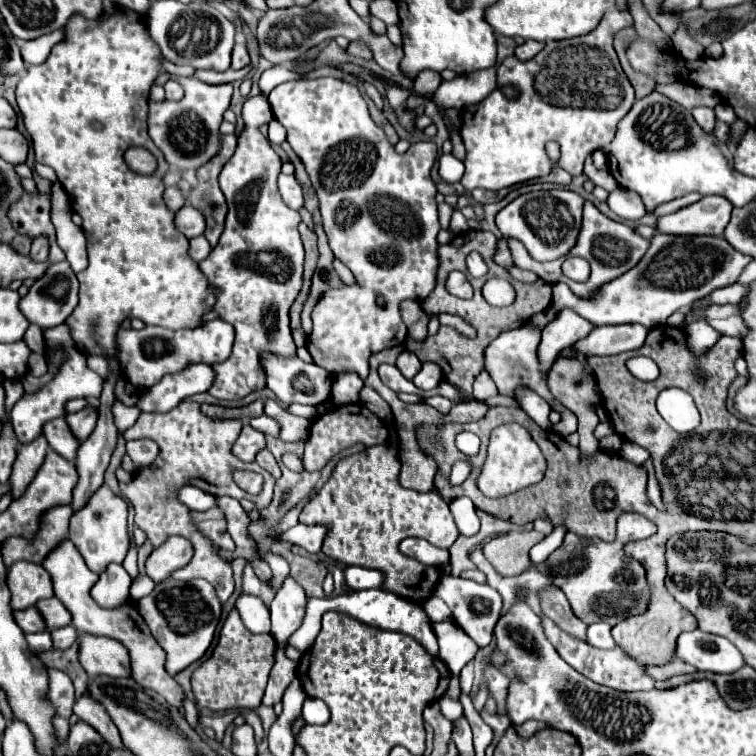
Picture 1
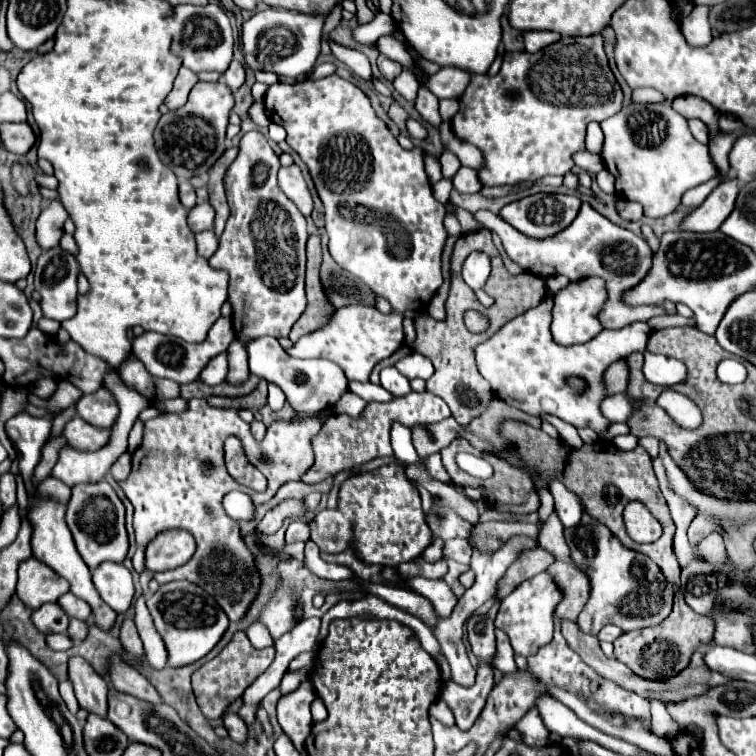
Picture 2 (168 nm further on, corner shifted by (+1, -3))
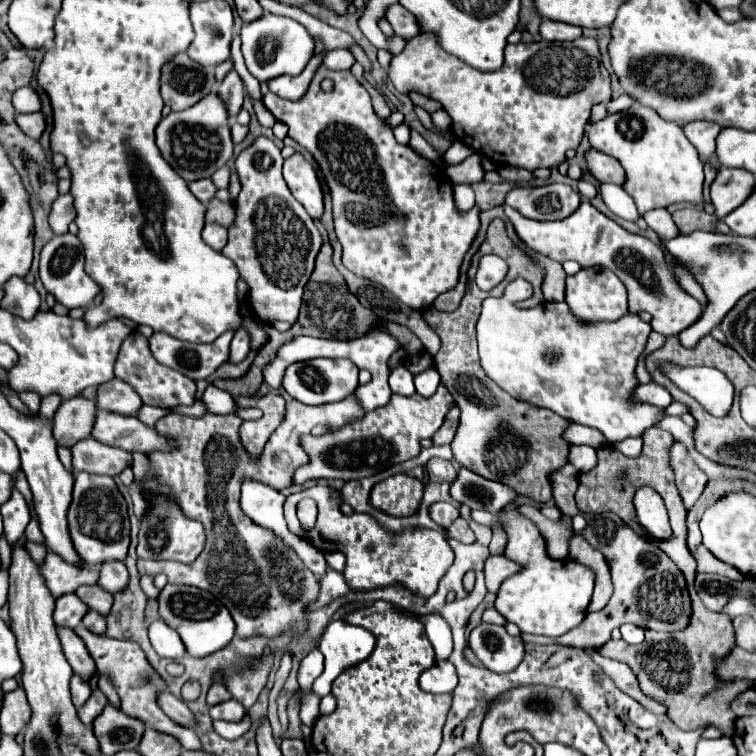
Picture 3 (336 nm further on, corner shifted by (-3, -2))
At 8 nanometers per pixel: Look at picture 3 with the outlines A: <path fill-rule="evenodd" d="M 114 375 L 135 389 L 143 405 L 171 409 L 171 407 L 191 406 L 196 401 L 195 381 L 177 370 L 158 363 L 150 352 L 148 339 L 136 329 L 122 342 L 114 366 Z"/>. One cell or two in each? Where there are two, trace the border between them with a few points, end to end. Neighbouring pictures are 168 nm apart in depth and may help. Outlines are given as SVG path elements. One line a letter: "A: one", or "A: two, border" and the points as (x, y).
A: one

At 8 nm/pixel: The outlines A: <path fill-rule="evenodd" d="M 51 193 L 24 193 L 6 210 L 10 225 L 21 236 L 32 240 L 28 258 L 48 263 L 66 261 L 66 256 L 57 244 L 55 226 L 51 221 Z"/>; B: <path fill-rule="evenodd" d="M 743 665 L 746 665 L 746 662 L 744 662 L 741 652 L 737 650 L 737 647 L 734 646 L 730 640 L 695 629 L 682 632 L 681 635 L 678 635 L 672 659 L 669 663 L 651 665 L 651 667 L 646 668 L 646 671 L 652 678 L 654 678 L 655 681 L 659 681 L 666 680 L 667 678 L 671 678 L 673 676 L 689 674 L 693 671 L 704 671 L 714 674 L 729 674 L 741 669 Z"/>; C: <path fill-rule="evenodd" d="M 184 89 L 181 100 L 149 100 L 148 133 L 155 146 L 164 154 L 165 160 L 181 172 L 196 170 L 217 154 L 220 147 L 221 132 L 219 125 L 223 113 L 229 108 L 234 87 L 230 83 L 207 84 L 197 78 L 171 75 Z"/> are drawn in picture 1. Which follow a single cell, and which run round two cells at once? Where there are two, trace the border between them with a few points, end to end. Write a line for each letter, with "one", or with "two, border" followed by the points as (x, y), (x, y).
A: two, border (32, 240), (37, 236), (42, 236), (47, 241), (48, 254), (46, 262)
B: two, border (671, 659), (683, 661), (694, 670)
C: one

